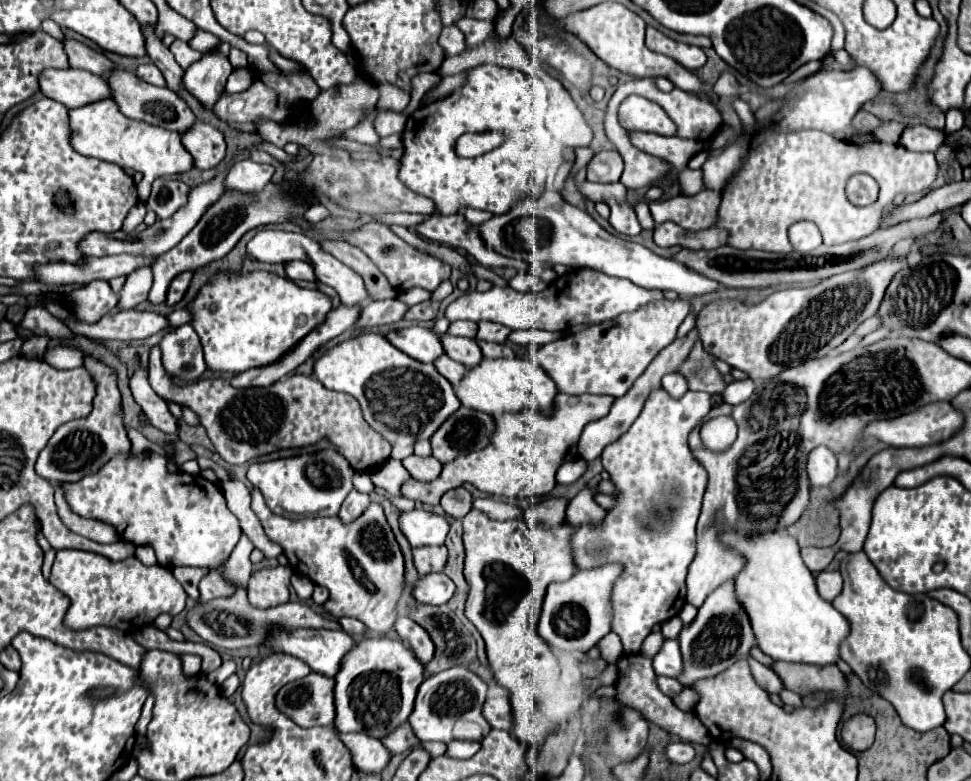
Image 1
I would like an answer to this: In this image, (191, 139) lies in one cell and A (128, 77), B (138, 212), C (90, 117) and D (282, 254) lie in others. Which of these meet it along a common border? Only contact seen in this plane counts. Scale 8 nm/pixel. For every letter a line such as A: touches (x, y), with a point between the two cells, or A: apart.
A: touches (188, 127)
B: apart
C: touches (185, 149)
D: apart

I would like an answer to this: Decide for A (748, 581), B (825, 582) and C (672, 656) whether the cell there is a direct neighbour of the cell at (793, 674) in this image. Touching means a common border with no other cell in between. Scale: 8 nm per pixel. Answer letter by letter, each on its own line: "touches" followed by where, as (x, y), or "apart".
A: touches (805, 663)
B: apart
C: apart

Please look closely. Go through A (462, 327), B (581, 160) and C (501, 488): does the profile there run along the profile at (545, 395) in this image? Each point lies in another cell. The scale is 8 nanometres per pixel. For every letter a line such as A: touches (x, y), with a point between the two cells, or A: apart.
A: apart
B: apart
C: touches (530, 408)

